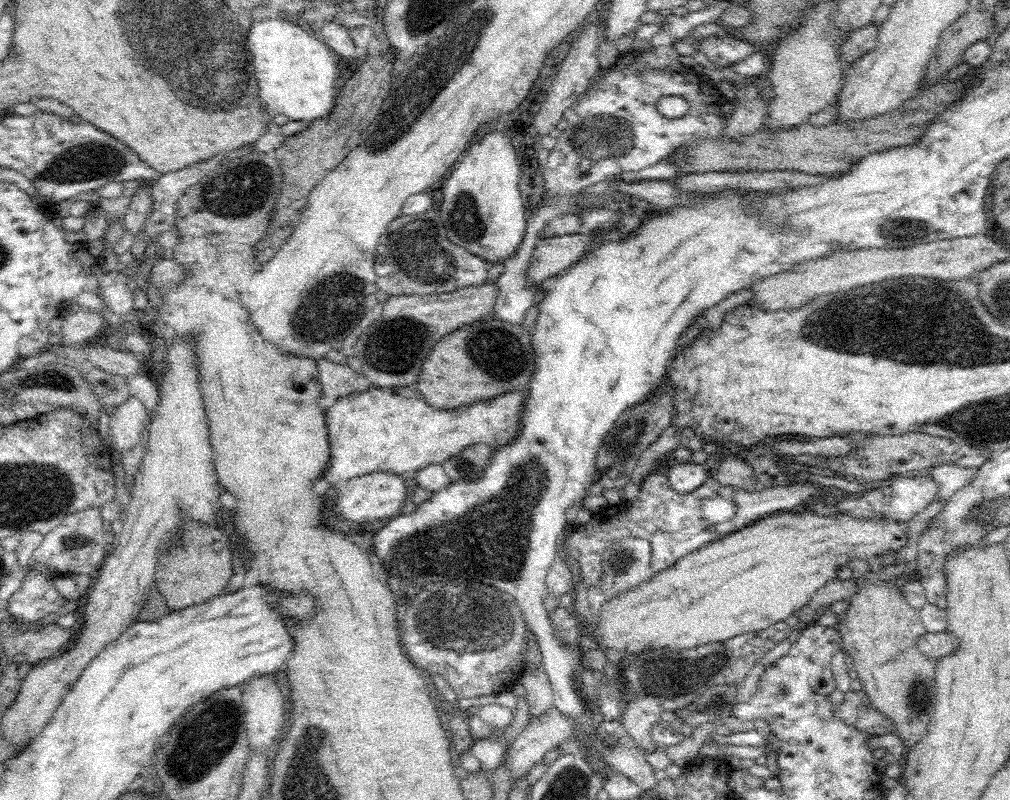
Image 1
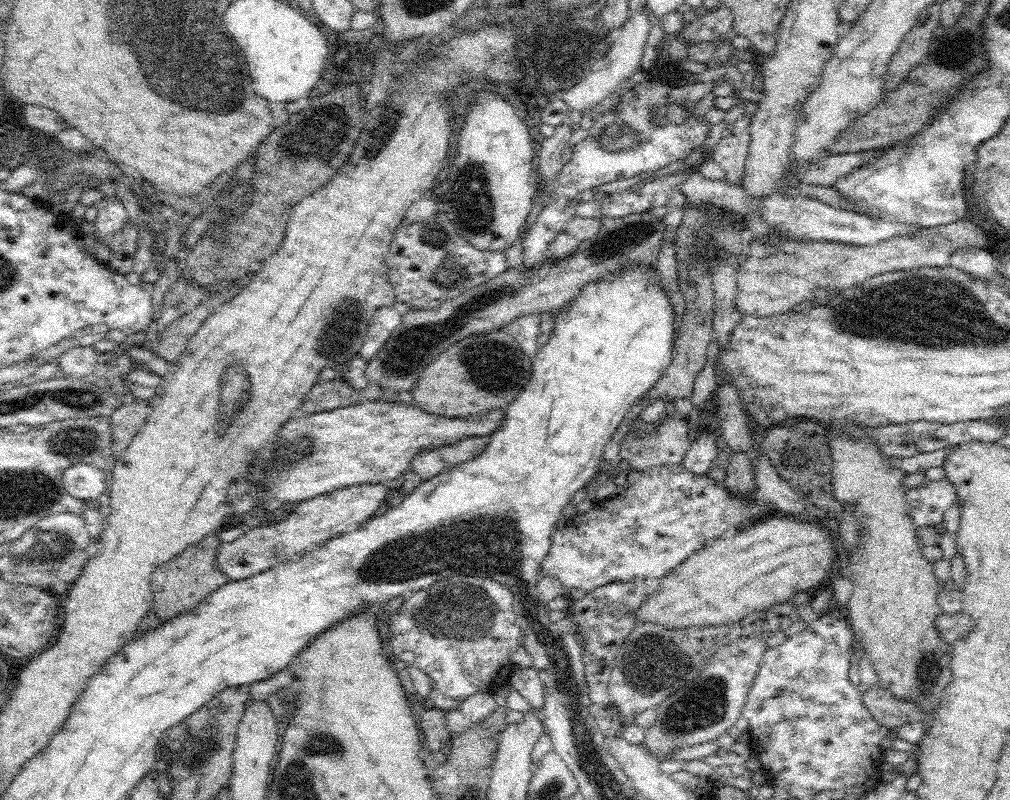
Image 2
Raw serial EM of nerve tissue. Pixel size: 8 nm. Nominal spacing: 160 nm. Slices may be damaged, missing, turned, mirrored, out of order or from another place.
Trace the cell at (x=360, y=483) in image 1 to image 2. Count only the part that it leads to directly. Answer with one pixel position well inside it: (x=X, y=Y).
(x=317, y=520)

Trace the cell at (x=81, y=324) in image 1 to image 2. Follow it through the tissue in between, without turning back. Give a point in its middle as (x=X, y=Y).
(x=76, y=363)

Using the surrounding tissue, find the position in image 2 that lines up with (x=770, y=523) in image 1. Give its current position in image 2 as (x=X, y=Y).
(x=787, y=516)

